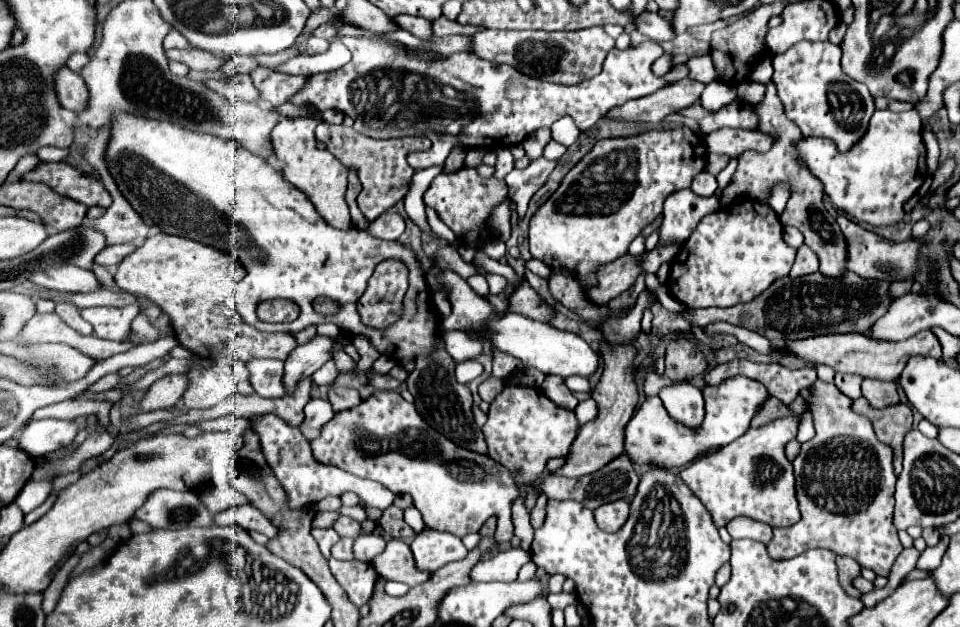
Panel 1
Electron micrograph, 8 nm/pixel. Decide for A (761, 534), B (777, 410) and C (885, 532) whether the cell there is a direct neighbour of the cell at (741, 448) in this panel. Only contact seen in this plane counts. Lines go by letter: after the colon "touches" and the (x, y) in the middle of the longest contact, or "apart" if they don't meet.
A: touches (751, 518)
B: touches (773, 420)
C: touches (797, 500)

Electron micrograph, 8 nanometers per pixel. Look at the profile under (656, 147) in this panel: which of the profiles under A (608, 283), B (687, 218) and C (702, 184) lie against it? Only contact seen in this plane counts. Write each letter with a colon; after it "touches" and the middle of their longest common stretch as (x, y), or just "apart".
A: touches (602, 267)
B: touches (670, 194)
C: touches (694, 176)

